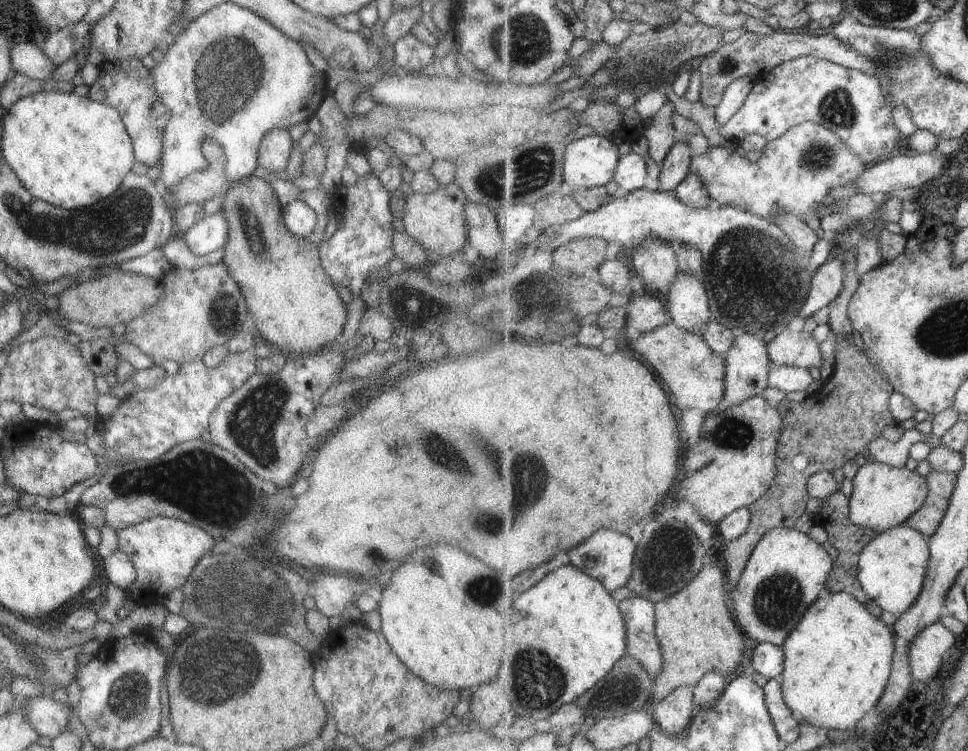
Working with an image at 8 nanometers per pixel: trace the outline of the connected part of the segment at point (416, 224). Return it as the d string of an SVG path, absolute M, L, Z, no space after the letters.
M451 181L426 195L413 193L404 199L401 224L404 231L424 248L433 260L439 253L451 256L467 246L463 191Z

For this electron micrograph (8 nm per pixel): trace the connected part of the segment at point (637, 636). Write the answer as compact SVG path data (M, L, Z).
M636 595L620 602L626 619L628 654L636 658L650 674L653 682L662 673L662 646L655 636L655 606Z

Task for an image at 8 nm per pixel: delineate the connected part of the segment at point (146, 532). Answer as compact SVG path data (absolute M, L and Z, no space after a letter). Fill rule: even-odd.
M153 516L138 524L119 529L115 535L116 550L127 556L135 570L135 580L125 590L126 597L135 605L162 603L171 590L183 587L197 560L205 556L213 546L213 538L201 528L165 516Z

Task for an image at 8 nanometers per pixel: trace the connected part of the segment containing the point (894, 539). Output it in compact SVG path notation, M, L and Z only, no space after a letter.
M905 523L878 534L865 546L860 554L858 580L883 610L898 618L917 602L922 593L930 558L929 537Z

